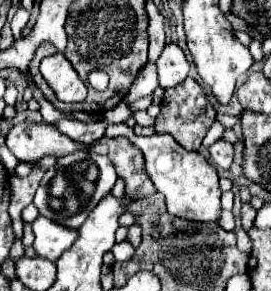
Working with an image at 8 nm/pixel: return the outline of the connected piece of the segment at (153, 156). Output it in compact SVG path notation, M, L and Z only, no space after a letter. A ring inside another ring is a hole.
M127 124L108 125L105 136L125 136L129 138L145 156L147 174L153 180L155 188L165 196L167 212L171 216L179 216L193 222L217 222L221 216L221 188L217 170L201 158L197 152L187 152L171 134L155 134L155 136L137 136Z

